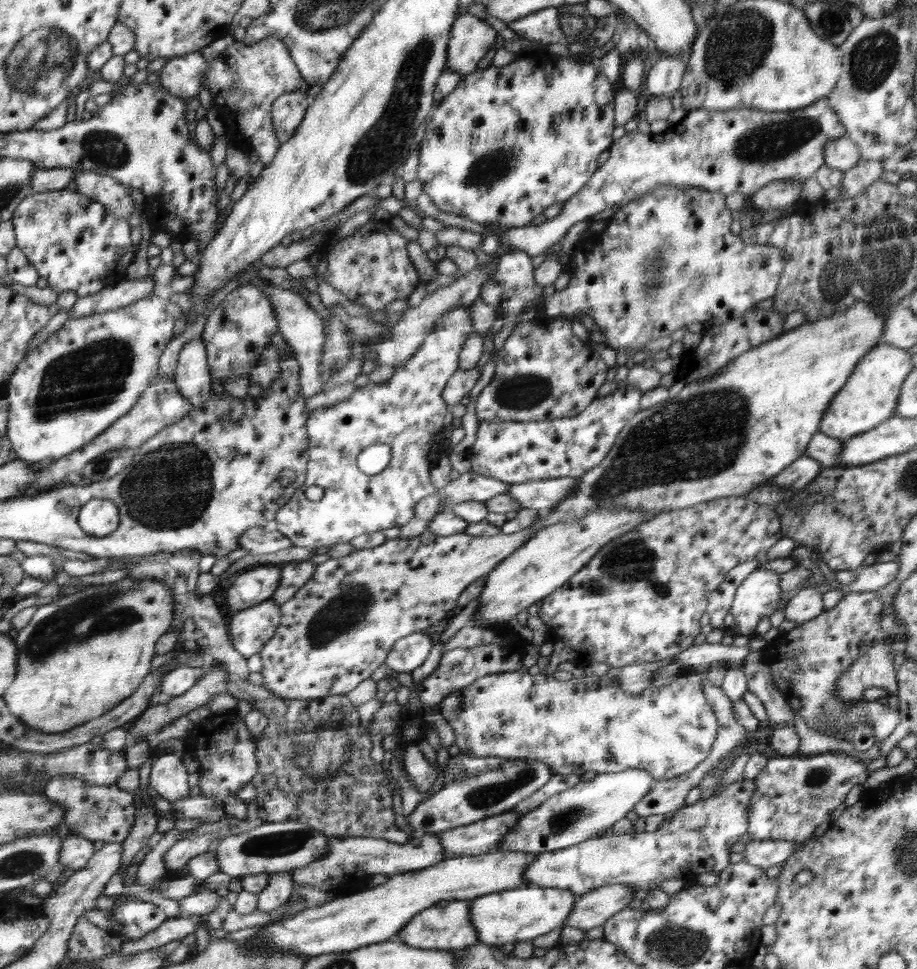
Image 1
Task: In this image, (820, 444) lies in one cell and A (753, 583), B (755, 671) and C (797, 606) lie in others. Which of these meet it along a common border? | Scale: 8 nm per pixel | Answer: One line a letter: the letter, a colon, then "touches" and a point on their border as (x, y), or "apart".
A: apart
B: apart
C: apart

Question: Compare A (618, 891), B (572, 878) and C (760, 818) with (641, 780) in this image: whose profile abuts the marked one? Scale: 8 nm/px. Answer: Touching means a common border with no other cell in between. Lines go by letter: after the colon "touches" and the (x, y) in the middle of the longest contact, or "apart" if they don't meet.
A: apart
B: touches (572, 846)
C: apart

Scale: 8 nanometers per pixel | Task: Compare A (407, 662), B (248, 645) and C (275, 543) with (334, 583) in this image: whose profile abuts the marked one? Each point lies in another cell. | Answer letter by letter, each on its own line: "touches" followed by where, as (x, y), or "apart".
A: touches (397, 641)
B: touches (276, 630)
C: apart

